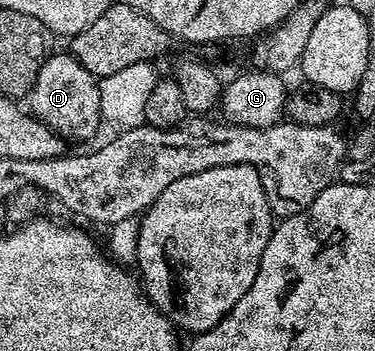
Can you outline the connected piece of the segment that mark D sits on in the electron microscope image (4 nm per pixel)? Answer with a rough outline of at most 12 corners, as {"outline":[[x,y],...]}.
{"outline":[[46,55],[26,96],[65,141],[102,128],[97,77]]}

